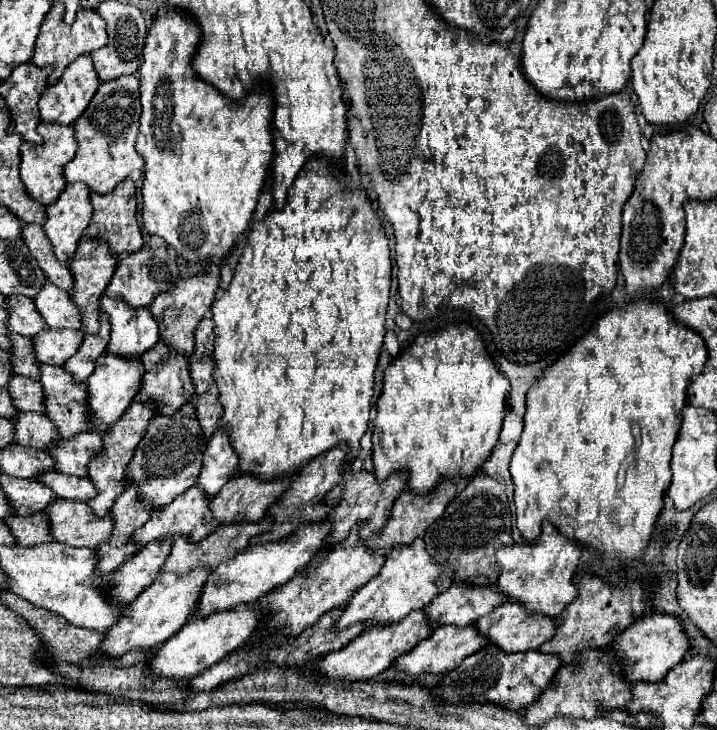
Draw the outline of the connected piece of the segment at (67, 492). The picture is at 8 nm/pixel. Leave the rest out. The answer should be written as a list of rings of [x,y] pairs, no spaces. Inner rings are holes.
[[[44,473],[38,477],[40,483],[48,485],[60,499],[72,499],[72,501],[90,501],[96,497],[96,487],[88,477],[76,477],[76,475],[64,475],[64,473]]]

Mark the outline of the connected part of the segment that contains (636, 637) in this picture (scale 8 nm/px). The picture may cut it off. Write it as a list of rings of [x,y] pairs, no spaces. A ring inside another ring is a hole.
[[[650,613],[644,619],[638,619],[624,633],[618,633],[610,647],[624,657],[624,669],[632,683],[662,681],[668,669],[678,665],[690,649],[684,623],[680,617],[672,617],[672,613]]]

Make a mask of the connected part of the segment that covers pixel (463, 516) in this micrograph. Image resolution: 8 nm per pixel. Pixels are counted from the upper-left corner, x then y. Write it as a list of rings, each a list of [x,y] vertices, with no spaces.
[[[476,473],[466,487],[462,487],[454,501],[446,507],[446,513],[428,527],[424,541],[426,549],[432,557],[444,559],[456,567],[456,579],[464,581],[466,571],[464,565],[470,567],[470,581],[474,583],[494,583],[496,573],[496,551],[500,545],[514,543],[512,537],[512,513],[510,513],[510,501],[506,495],[504,483],[488,477],[486,473]]]

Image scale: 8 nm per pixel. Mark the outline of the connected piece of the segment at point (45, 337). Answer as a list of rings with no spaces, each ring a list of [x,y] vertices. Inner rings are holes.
[[[46,329],[34,337],[34,353],[40,363],[62,367],[80,347],[84,333],[74,329]]]

